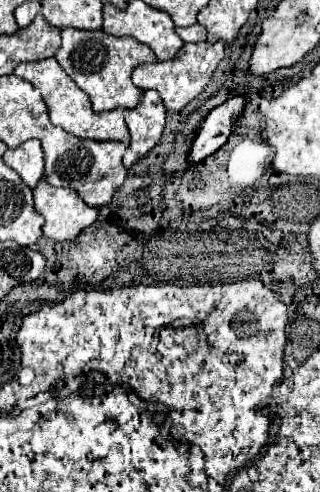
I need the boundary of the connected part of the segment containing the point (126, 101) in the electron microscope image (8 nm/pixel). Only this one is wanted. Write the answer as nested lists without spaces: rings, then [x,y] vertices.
[[[61,29],[61,49],[55,59],[65,73],[89,95],[95,111],[111,111],[117,107],[135,107],[141,99],[141,89],[131,83],[131,71],[141,63],[157,61],[155,53],[133,41],[133,37],[109,37],[105,31]]]

